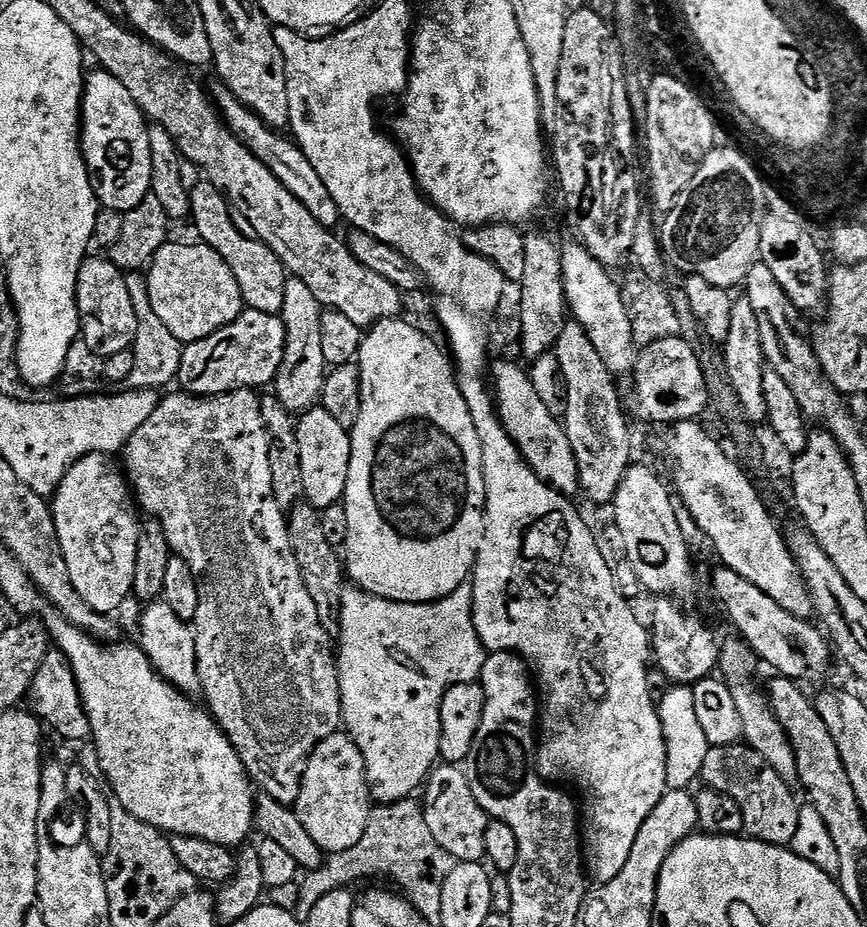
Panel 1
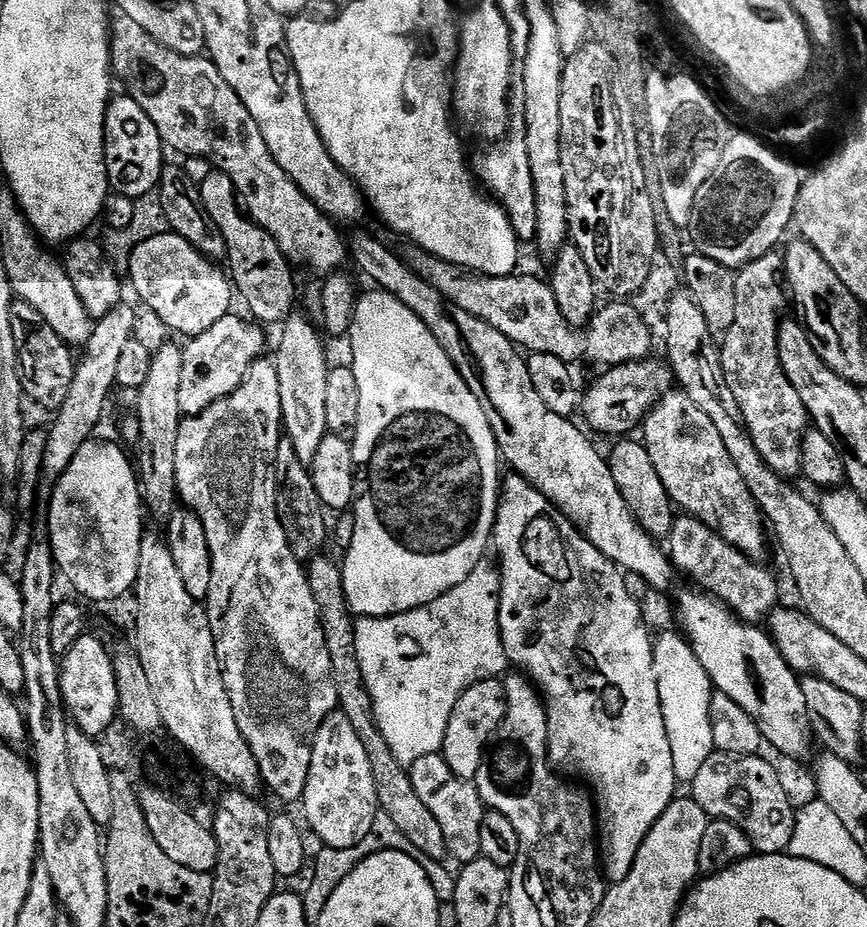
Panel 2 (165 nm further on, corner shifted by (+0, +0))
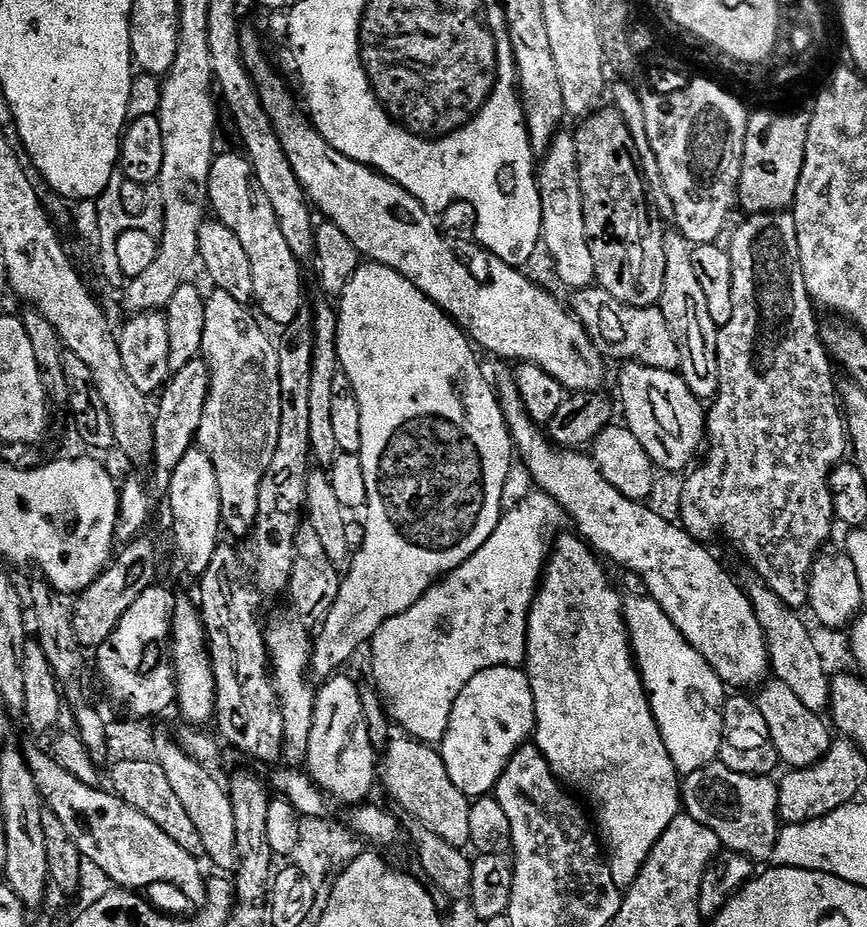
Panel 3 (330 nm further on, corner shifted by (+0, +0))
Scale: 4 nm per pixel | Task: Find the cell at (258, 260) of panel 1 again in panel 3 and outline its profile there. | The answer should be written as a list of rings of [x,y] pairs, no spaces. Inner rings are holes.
[[[232,152],[219,153],[211,164],[207,192],[209,207],[211,211],[216,211],[215,219],[238,236],[250,258],[254,304],[260,307],[259,315],[265,321],[273,320],[277,326],[294,322],[294,318],[298,318],[302,311],[303,304],[300,303],[304,300],[304,288],[300,285],[302,264],[287,246],[279,230],[278,220],[274,218],[274,210],[270,210],[266,194],[262,194],[256,185],[256,176],[248,157],[243,154],[235,156]]]

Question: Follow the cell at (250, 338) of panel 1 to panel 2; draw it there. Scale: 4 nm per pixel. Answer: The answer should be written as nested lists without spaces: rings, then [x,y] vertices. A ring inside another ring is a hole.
[[[229,314],[210,330],[191,337],[183,345],[182,383],[178,389],[178,406],[185,417],[202,414],[214,402],[226,398],[252,371],[252,365],[265,355],[264,332],[259,323],[251,319]],[[264,331],[264,332],[263,332]]]

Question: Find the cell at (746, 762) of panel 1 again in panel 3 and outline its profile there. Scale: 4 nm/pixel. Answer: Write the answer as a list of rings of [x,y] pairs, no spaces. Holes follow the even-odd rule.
[[[713,762],[683,777],[682,808],[702,826],[714,830],[727,851],[738,852],[753,862],[771,861],[776,834],[782,827],[780,790],[771,775],[735,773],[721,762]]]

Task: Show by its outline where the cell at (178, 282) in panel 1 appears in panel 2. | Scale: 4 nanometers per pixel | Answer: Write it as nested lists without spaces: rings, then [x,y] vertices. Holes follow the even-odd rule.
[[[168,231],[161,236],[150,237],[136,244],[127,257],[128,272],[132,275],[132,284],[136,287],[138,295],[144,299],[144,304],[165,324],[176,332],[181,332],[184,338],[191,338],[210,330],[214,322],[229,315],[233,311],[232,296],[234,300],[234,285],[229,273],[219,268],[220,264],[205,257],[186,238]]]

